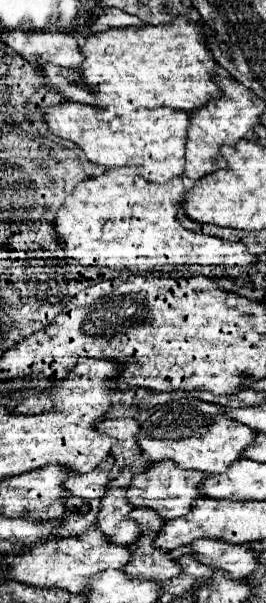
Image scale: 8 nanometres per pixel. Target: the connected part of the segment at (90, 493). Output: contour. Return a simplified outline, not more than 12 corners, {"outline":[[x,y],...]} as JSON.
{"outline":[[94,469],[64,481],[70,495],[100,499],[108,471]]}

